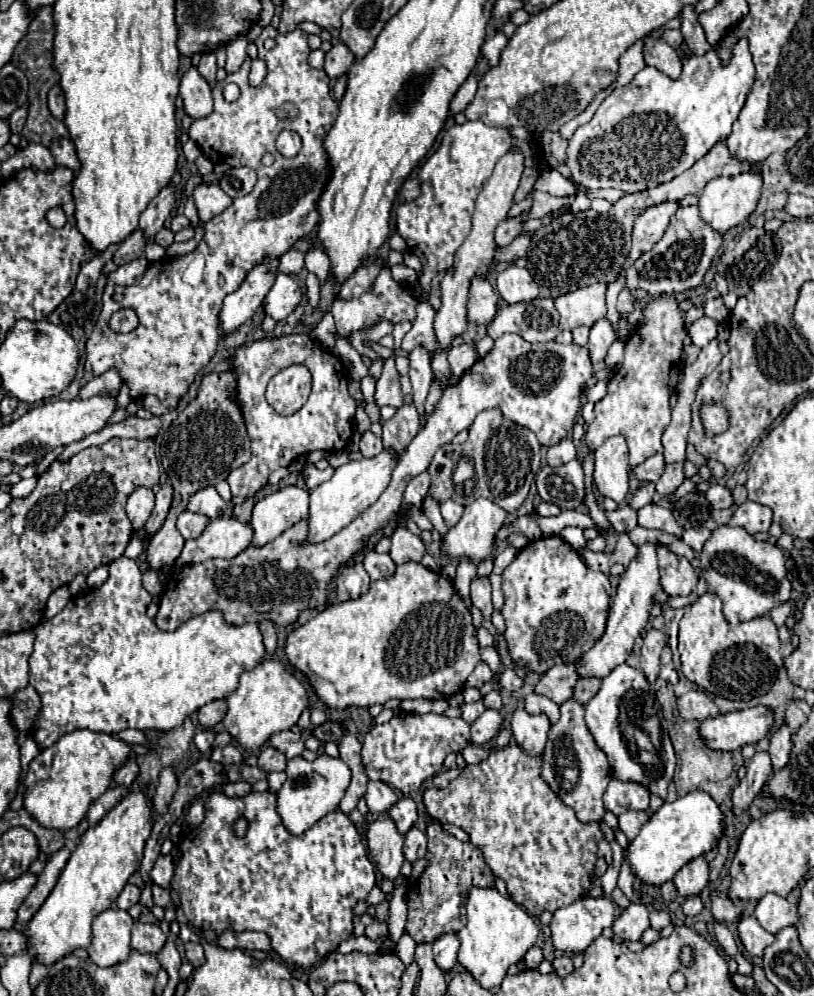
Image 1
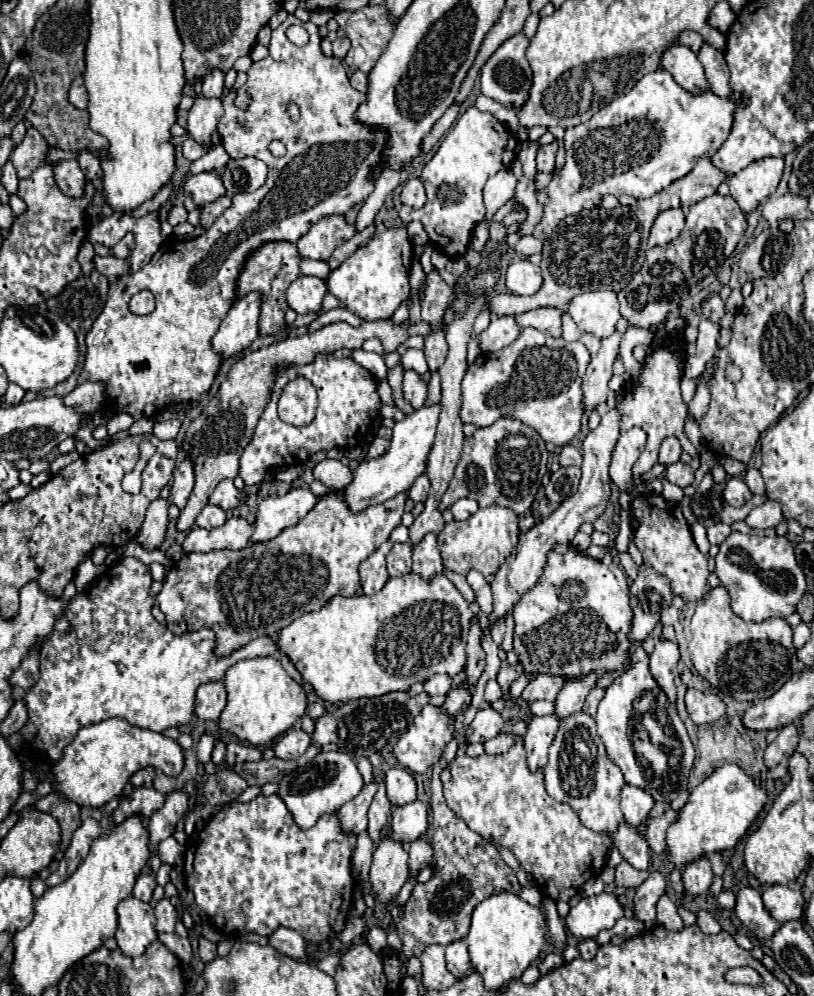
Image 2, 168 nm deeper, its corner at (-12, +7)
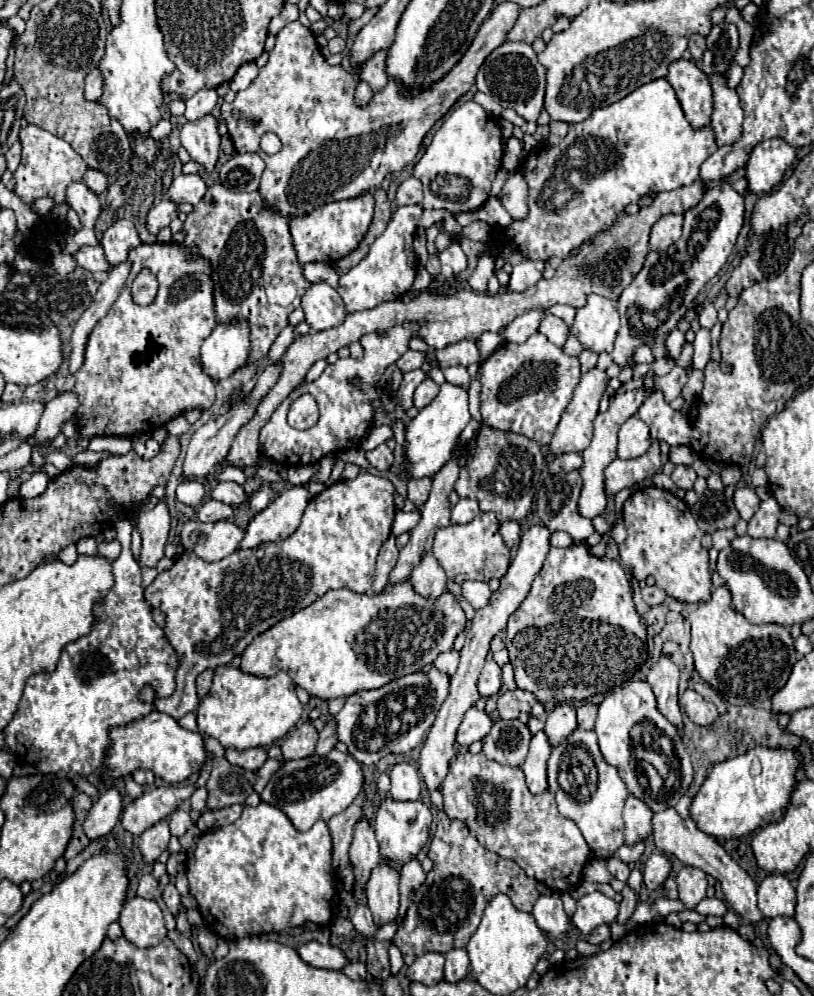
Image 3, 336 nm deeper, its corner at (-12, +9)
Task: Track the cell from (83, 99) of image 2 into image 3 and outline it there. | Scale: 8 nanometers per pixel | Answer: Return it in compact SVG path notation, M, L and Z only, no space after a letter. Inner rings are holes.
M94 68L88 76L86 76L86 82L84 82L84 98L94 102L98 100L102 94L102 76L100 76L100 70Z

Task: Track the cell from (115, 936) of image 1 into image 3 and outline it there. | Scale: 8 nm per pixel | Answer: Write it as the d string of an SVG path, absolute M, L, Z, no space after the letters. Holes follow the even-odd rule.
M140 896L126 900L120 912L120 926L124 938L136 948L150 948L166 938L162 908L154 900Z

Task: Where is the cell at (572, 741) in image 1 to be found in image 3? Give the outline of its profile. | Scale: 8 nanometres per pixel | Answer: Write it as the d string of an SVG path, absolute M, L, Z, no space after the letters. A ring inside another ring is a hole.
M576 728L560 746L552 748L548 758L548 784L556 796L560 814L576 822L594 856L610 858L624 844L622 808L628 798L628 788L618 770L604 762L594 730Z

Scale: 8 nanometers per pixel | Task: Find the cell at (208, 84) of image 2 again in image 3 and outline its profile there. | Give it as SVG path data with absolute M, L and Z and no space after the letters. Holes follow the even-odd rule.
M204 88L204 90L196 92L192 98L186 100L186 112L184 112L184 116L188 120L202 118L202 116L206 116L206 114L210 114L214 110L216 102L218 102L216 88Z

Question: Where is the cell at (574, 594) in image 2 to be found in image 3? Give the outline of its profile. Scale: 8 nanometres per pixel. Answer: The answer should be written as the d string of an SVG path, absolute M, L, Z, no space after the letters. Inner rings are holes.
M572 544L570 548L550 548L548 556L546 556L546 562L540 570L540 574L534 578L532 582L532 588L526 596L526 600L520 604L520 608L510 616L508 620L508 626L506 626L506 648L510 652L510 664L514 666L514 674L516 674L516 684L522 688L522 690L528 690L532 692L538 702L542 702L544 706L552 708L554 704L560 704L560 702L566 702L566 700L576 700L576 702L582 702L594 694L600 694L600 692L608 692L612 690L614 686L626 682L644 662L646 662L646 626L642 622L642 618L638 618L636 614L636 608L634 608L634 602L632 602L632 586L628 582L628 576L624 572L624 568L616 562L616 560L604 560L604 558L596 558L588 552L588 546L586 544Z

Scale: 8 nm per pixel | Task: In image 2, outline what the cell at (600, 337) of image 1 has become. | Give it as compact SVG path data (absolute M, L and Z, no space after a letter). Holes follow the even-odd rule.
M616 330L610 338L602 340L602 346L598 354L590 360L586 376L582 380L582 404L584 404L584 414L596 410L600 402L606 402L608 396L608 382L612 378L612 364L618 356L618 346L620 346L620 332Z

